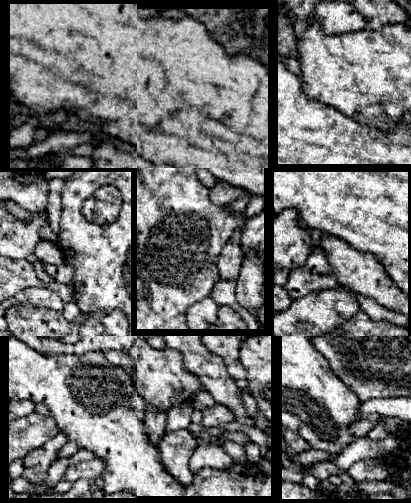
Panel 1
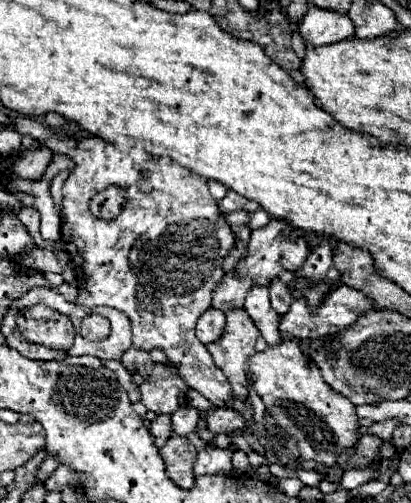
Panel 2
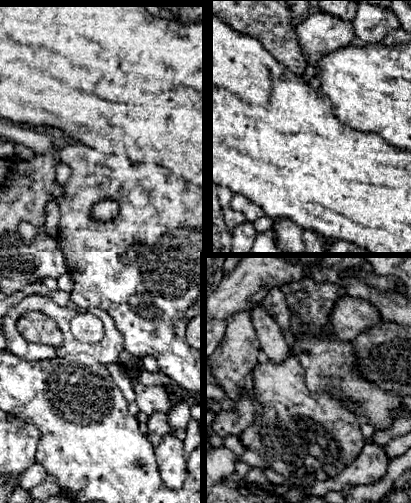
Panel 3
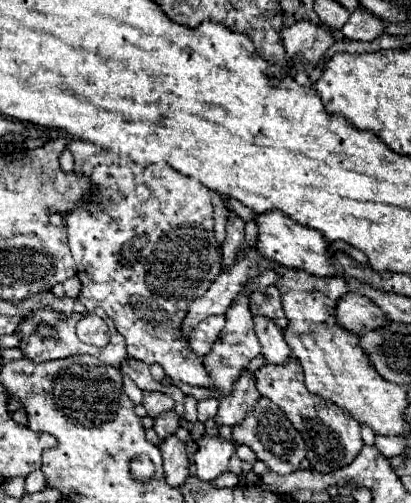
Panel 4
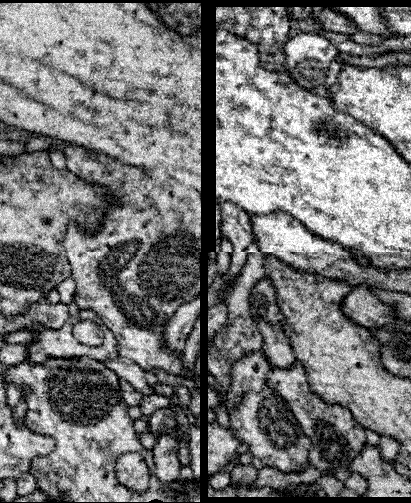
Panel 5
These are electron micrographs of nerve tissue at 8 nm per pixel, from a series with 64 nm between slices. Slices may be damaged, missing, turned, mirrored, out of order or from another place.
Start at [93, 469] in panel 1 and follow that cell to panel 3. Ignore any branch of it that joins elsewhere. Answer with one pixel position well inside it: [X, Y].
[49, 488]

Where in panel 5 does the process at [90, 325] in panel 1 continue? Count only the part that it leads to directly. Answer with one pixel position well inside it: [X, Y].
[90, 333]

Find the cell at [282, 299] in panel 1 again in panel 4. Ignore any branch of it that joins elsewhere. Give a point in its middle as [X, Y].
[268, 304]

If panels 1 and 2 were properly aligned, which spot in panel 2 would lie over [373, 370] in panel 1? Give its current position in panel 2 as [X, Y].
[365, 375]

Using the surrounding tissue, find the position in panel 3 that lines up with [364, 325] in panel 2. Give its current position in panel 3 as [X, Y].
[365, 331]

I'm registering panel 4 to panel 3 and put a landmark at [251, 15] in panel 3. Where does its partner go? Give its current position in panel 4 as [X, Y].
[244, 15]

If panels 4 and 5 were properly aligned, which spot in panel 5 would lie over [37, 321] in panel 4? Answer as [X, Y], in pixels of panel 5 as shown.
[31, 320]

